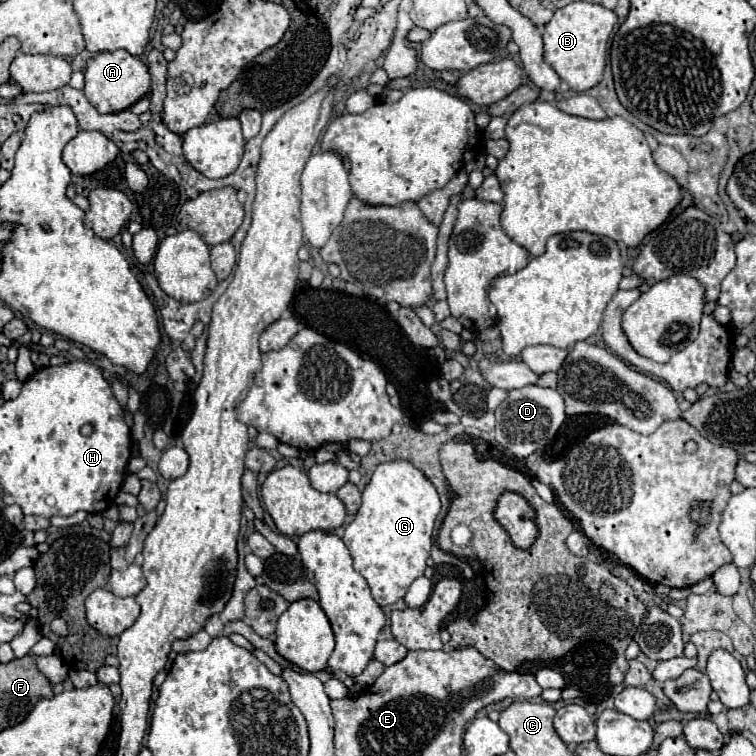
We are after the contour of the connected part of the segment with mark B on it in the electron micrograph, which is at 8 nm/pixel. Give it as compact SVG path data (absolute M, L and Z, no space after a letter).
M571 2L565 8L559 8L553 18L545 24L543 30L543 58L545 62L559 74L563 82L567 82L575 92L585 92L599 84L605 58L607 58L607 42L617 24L617 14L613 10L603 8L601 4L591 2Z

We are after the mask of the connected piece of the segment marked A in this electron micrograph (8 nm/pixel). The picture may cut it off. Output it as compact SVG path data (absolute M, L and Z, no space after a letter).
M127 50L101 52L95 58L87 60L87 66L85 66L85 88L83 88L83 92L85 92L87 100L101 114L127 110L137 100L141 100L143 96L147 96L149 90L151 90L151 76L149 76L147 64L141 58L131 56Z

